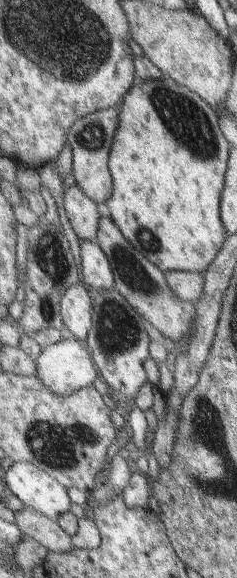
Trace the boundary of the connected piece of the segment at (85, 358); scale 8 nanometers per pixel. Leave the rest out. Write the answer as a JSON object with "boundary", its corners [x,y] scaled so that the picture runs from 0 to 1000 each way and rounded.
{"boundary":[[[291,580],[249,595],[181,604],[152,621],[160,652],[241,685],[278,689],[316,678],[376,670],[422,654],[401,621],[367,602],[367,593],[333,587],[300,587]]]}

